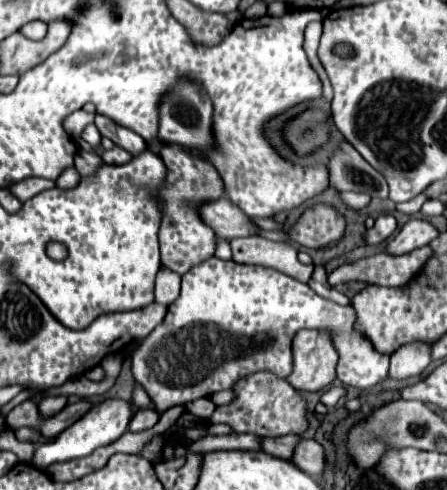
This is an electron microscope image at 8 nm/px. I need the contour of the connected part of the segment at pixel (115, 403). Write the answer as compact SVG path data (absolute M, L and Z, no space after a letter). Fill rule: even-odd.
M108 399L104 403L94 405L82 419L78 419L74 425L70 425L68 429L64 429L54 441L50 443L42 443L36 447L34 453L34 465L38 469L46 469L52 463L62 463L62 461L70 461L70 459L78 459L78 457L88 457L92 455L98 447L110 445L116 439L122 437L122 433L128 429L132 417L132 409L126 401L122 399Z

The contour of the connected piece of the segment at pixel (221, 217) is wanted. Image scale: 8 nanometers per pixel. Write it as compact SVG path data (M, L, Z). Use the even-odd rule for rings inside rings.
M220 197L214 203L202 205L200 213L202 219L218 233L218 237L228 237L228 241L234 237L252 237L260 231L254 221L246 213L240 213L240 207L228 197Z

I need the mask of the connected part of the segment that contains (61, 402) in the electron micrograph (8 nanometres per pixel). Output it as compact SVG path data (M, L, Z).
M44 397L44 399L38 403L40 417L48 419L48 417L60 413L60 409L64 409L64 405L66 405L66 397Z

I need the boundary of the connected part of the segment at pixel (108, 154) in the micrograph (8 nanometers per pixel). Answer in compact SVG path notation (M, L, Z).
M114 145L112 149L104 151L102 159L104 159L108 165L124 165L124 163L128 163L128 161L132 159L132 155L130 155L126 149L120 149L118 145Z

